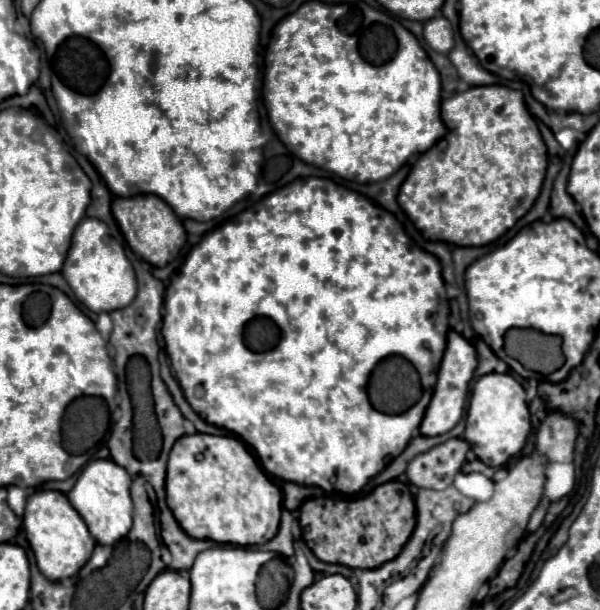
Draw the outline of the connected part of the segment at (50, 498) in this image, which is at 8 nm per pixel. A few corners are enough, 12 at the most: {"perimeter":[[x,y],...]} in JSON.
{"perimeter":[[38,490],[24,532],[50,582],[78,574],[96,546],[62,492]]}

